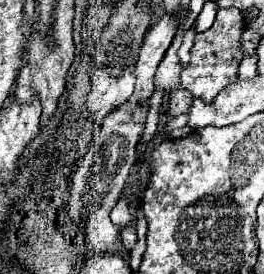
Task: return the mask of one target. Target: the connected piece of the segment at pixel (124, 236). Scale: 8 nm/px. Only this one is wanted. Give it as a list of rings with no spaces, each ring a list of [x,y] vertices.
[[[129,224],[129,226],[125,226],[121,230],[121,242],[123,242],[123,246],[127,250],[131,250],[137,244],[137,234],[135,234],[135,226],[133,224]]]

